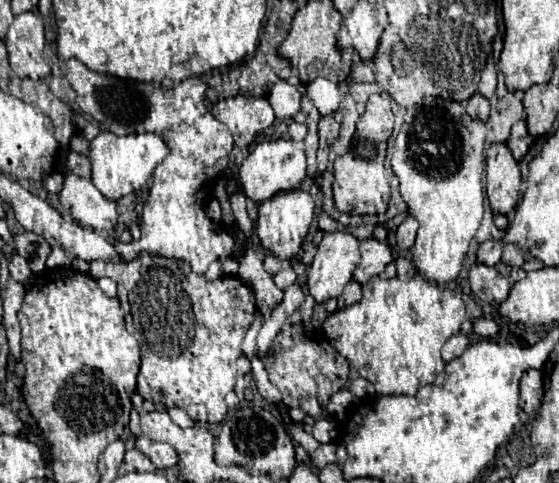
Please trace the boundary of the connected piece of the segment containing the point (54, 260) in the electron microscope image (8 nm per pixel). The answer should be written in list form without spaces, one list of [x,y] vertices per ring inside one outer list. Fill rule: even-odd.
[[[53,248],[51,254],[49,254],[49,258],[47,258],[47,262],[45,262],[47,268],[61,268],[65,264],[67,264],[67,256],[65,256],[63,248]]]

